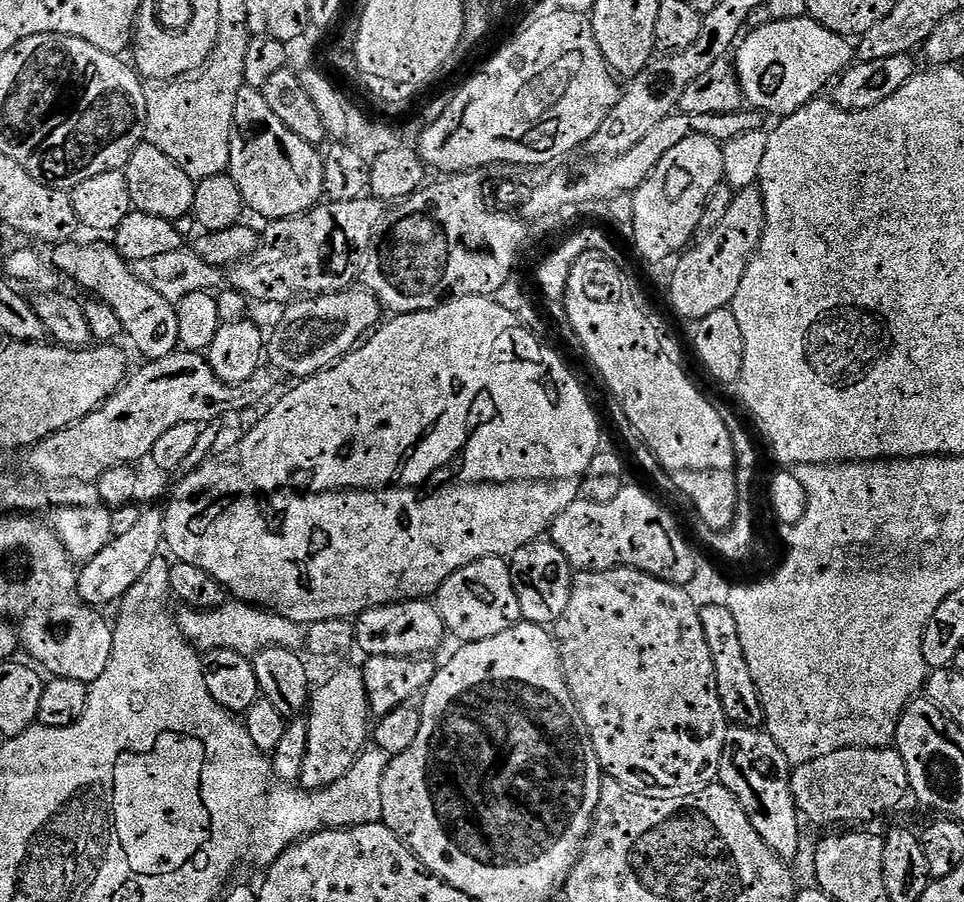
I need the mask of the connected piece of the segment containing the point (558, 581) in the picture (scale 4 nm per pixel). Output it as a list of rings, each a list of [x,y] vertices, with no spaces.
[[[541,538],[522,546],[510,557],[514,594],[518,594],[520,615],[527,623],[554,626],[562,618],[570,602],[574,569],[551,539]]]

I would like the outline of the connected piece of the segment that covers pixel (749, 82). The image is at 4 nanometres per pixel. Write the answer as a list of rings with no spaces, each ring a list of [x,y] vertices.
[[[808,16],[764,22],[761,28],[750,32],[739,41],[734,52],[736,76],[745,101],[753,109],[769,112],[775,118],[789,116],[811,104],[854,60],[853,45],[851,48],[845,37]]]

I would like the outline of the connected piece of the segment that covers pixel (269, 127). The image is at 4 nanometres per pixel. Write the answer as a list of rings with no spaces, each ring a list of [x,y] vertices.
[[[245,86],[238,90],[227,175],[231,176],[232,181],[238,186],[245,205],[251,211],[253,208],[258,215],[265,216],[265,221],[268,222],[309,212],[321,203],[324,196],[324,157],[318,151],[317,145],[298,138],[294,130],[285,126],[282,118],[278,118],[278,114],[270,110],[264,93],[259,88]]]

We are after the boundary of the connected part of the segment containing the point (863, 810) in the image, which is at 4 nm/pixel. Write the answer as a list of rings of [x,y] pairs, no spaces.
[[[895,747],[887,748],[847,748],[846,750],[838,750],[834,754],[826,754],[822,758],[814,758],[814,762],[806,762],[805,764],[795,765],[790,772],[791,792],[795,800],[795,806],[801,813],[809,812],[810,815],[816,816],[816,820],[820,824],[850,824],[846,826],[856,826],[859,820],[872,820],[875,816],[880,816],[883,812],[888,812],[891,808],[896,808],[904,800],[904,795],[909,795],[908,775],[906,774],[906,762],[902,762],[899,752]]]

